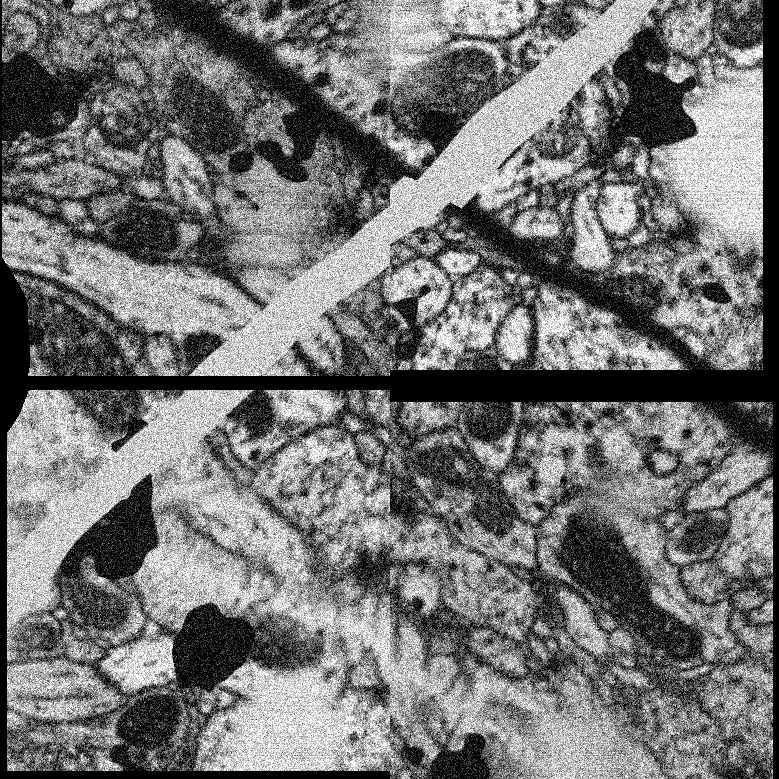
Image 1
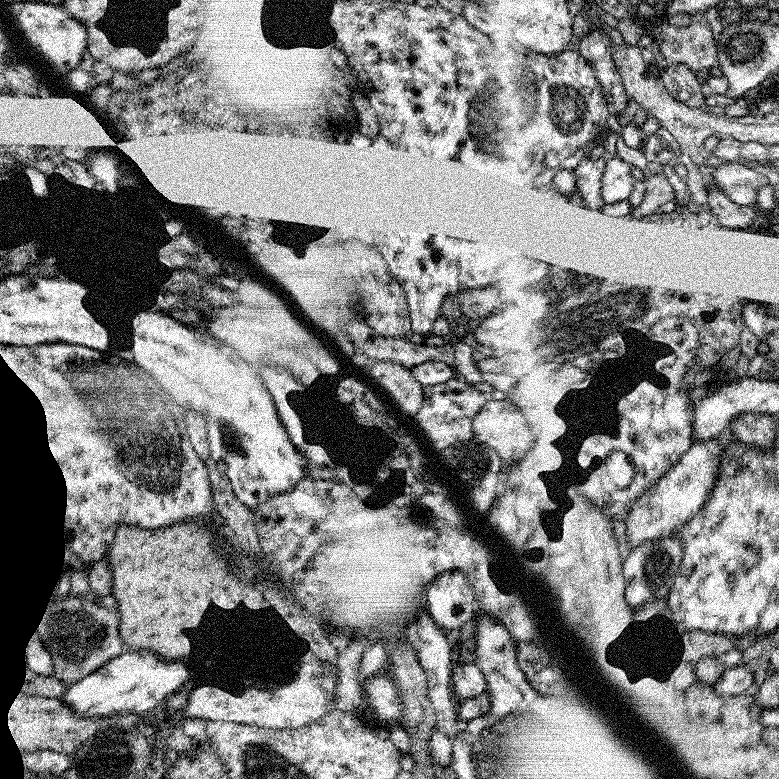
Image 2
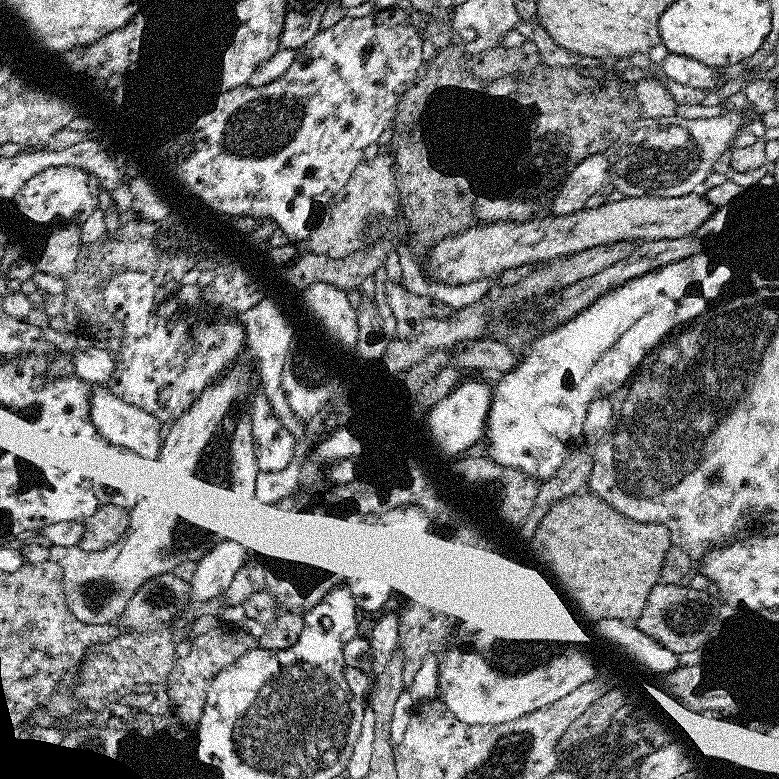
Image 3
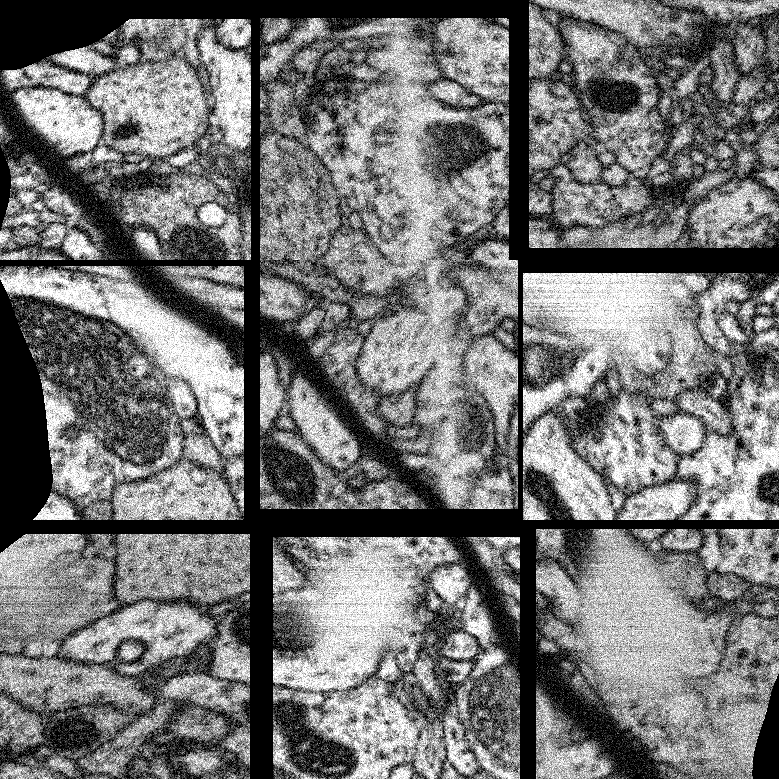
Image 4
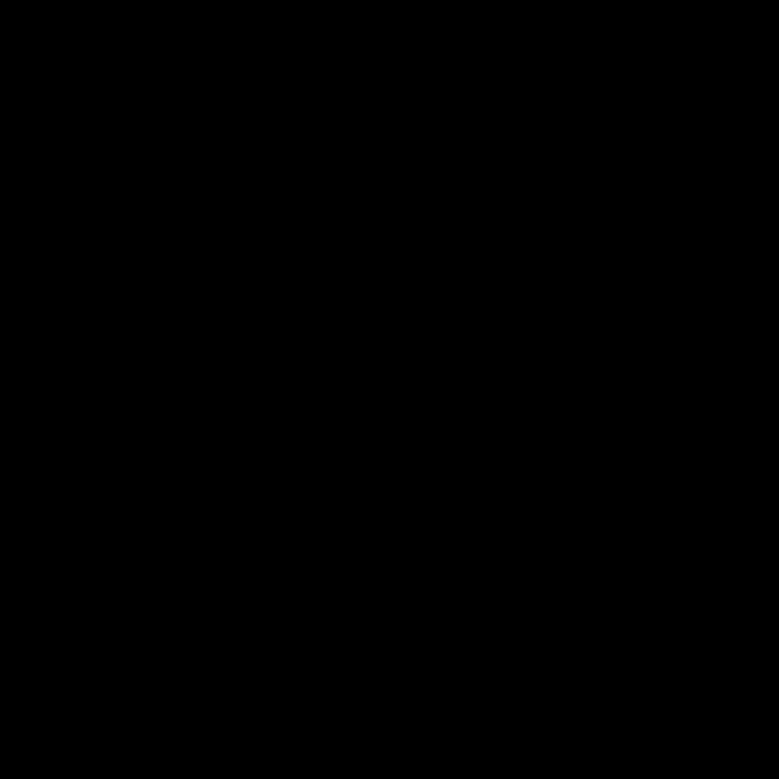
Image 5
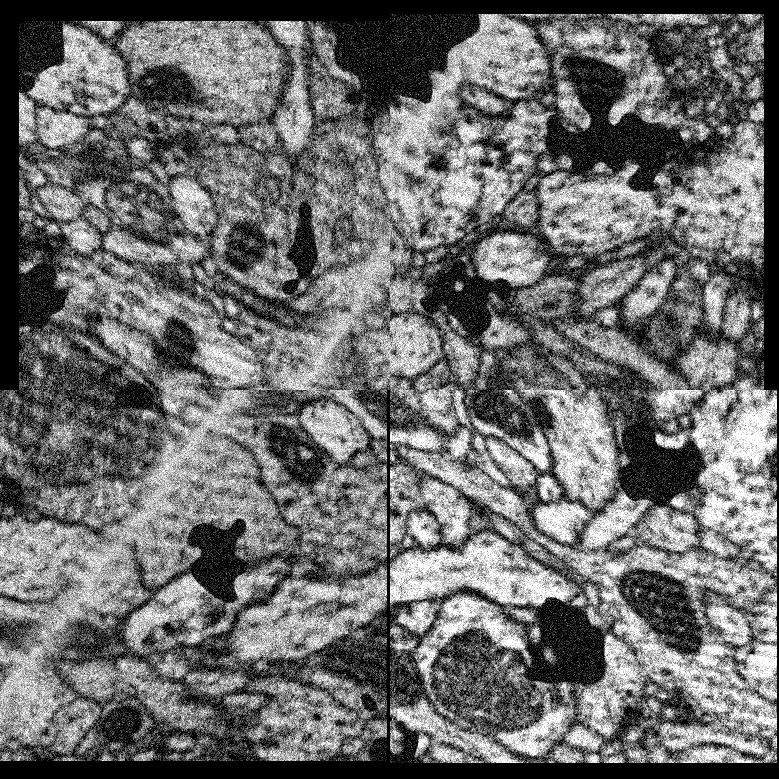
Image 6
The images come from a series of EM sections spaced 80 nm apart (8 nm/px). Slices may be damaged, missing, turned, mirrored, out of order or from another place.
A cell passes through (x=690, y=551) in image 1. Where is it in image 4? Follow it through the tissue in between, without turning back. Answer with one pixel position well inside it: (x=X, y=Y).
(x=685, y=537)

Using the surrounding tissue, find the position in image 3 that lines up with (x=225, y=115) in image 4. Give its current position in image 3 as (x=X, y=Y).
(x=507, y=22)

